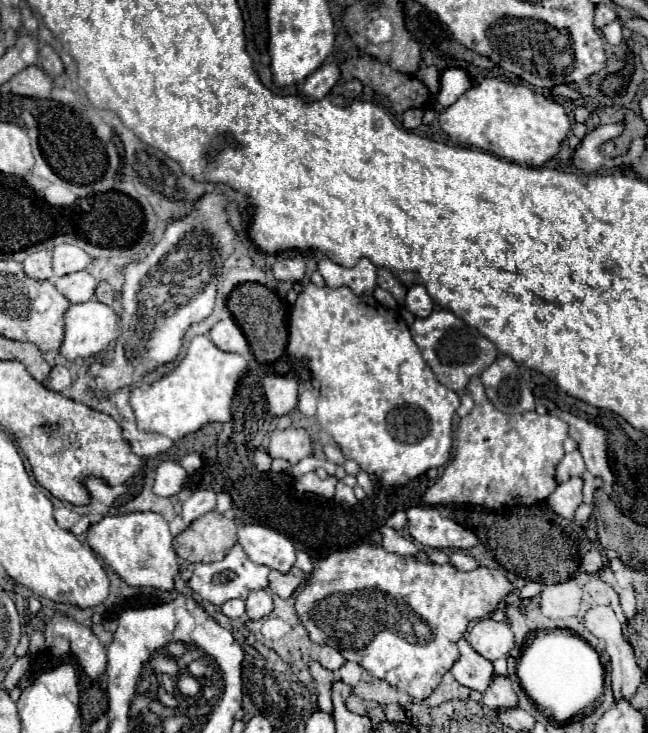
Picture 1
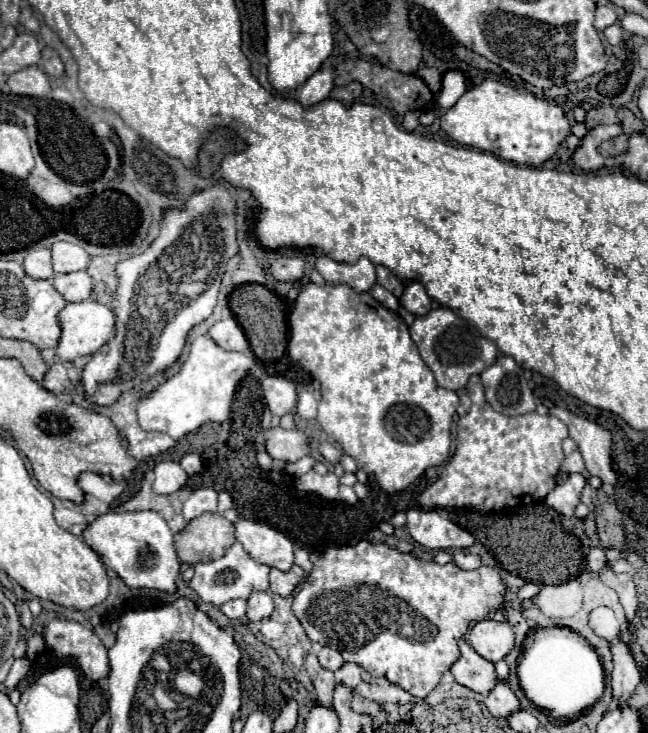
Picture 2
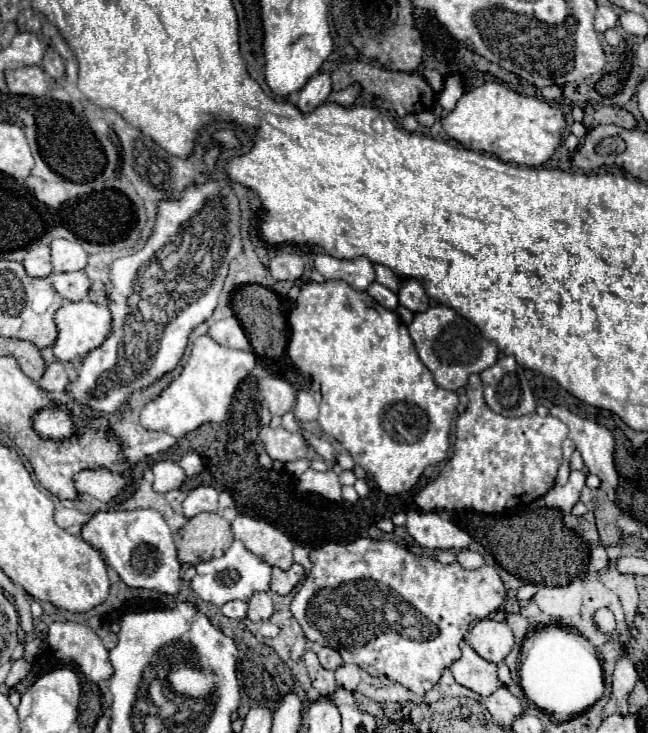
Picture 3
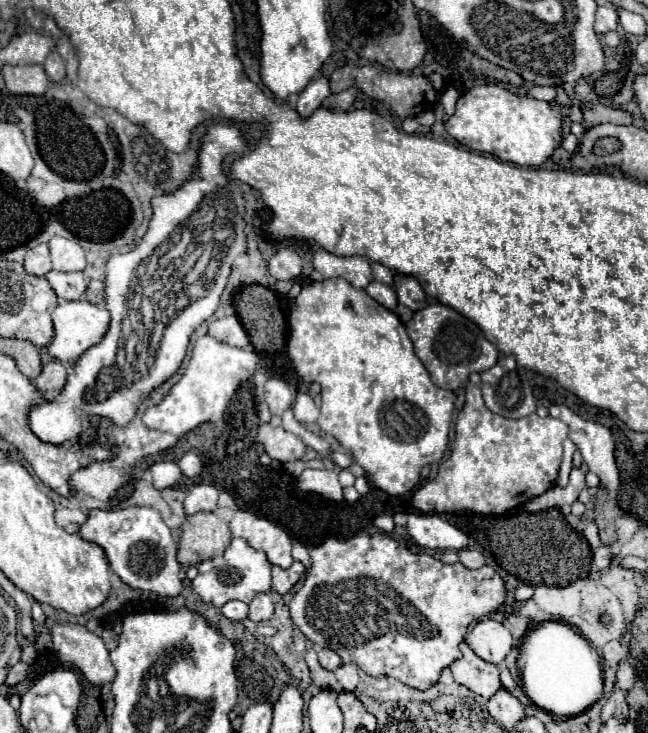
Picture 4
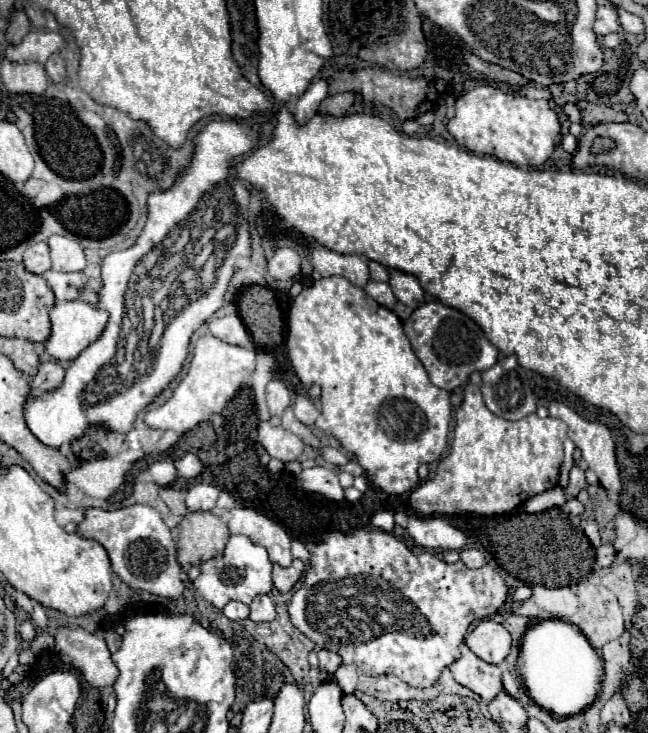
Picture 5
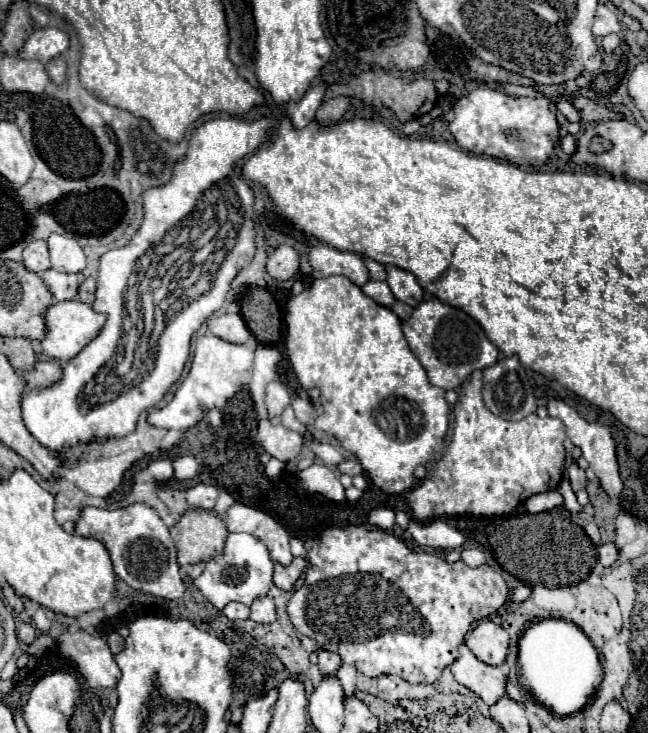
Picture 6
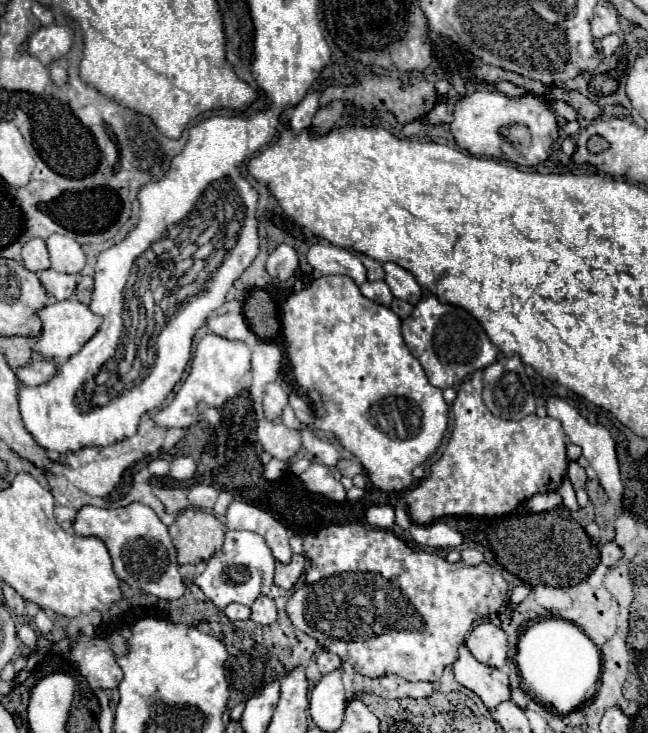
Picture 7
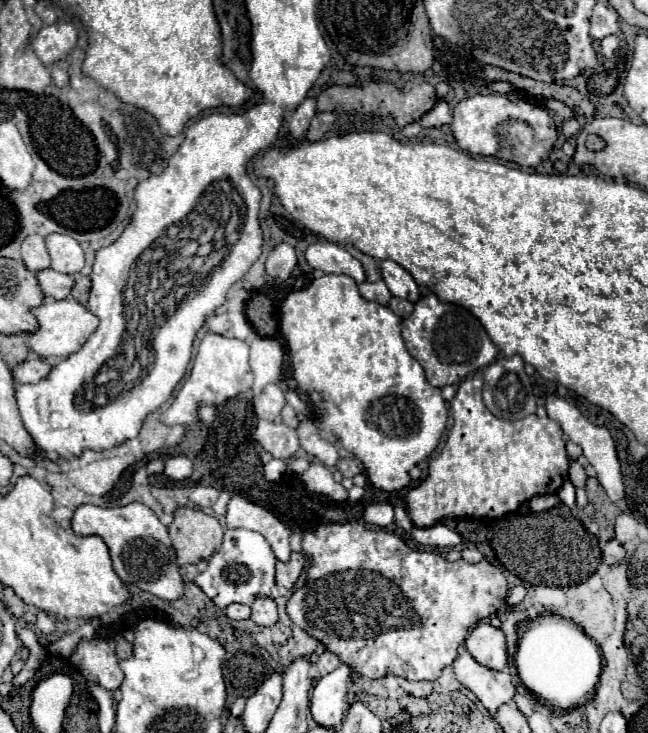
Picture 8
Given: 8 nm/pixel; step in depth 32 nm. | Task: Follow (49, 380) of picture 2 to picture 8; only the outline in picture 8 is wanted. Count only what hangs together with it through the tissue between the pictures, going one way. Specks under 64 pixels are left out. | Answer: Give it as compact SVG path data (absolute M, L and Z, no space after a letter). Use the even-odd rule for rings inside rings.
M30 356L26 362L18 364L12 374L14 374L14 380L18 384L36 384L40 380L44 380L44 376L48 376L48 372L52 370L52 364L48 364L46 360L42 358L36 358L36 356Z

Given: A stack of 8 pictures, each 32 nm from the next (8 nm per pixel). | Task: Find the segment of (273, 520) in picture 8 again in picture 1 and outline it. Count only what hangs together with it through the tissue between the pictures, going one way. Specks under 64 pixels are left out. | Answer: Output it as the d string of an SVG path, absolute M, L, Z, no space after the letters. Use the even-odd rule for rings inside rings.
M244 524L238 528L238 544L244 548L254 564L264 564L286 574L296 562L292 540L276 530L260 524Z

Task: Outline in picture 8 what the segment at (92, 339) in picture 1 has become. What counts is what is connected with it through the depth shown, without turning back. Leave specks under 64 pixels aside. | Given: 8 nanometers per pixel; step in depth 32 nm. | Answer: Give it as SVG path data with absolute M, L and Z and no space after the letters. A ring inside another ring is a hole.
M66 298L66 300L46 300L42 306L34 308L32 314L38 318L40 328L32 334L28 334L30 340L30 348L42 356L42 358L58 358L64 360L68 358L72 352L80 350L80 346L88 340L88 336L98 328L96 316L92 312L88 312L86 306L82 306L76 298Z

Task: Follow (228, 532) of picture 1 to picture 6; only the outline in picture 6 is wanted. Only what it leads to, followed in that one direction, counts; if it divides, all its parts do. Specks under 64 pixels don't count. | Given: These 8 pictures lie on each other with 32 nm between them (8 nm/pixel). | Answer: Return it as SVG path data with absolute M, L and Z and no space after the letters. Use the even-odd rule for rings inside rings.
M188 510L180 522L170 528L172 540L178 548L178 564L200 564L218 556L228 536L226 524L220 516L206 510Z

